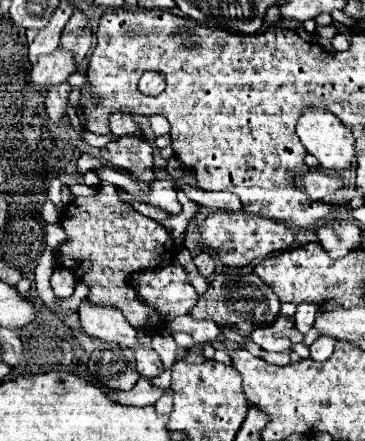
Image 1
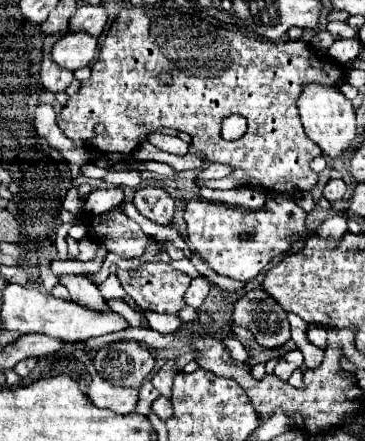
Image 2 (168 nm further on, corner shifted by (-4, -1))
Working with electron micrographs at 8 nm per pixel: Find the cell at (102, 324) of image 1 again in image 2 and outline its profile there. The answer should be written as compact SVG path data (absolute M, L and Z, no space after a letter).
M61 274L59 276L59 284L63 284L69 290L73 302L81 302L81 306L87 306L87 308L99 310L99 312L107 312L109 310L105 300L103 300L103 296L97 290L97 286L91 280L87 280L85 276Z

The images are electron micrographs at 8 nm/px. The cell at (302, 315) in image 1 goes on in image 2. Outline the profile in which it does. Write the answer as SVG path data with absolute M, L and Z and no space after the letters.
M309 326L307 338L309 338L315 346L319 346L321 350L327 348L327 330L325 330L325 328L321 328L321 326Z

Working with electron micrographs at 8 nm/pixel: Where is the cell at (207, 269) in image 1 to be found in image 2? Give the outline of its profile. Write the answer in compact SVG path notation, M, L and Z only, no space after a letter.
M199 276L199 278L193 278L189 290L185 292L185 304L191 306L191 308L199 308L203 304L203 300L207 298L209 294L209 280L205 276Z

